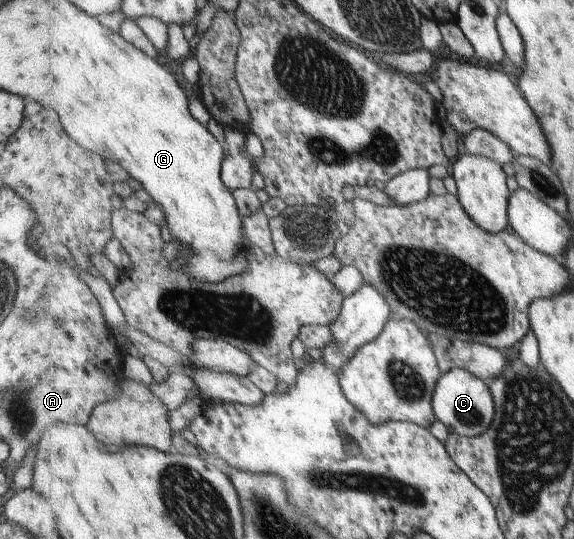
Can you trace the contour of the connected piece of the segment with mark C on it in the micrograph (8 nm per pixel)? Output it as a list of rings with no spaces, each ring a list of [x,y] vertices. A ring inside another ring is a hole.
[[[460,368],[443,373],[438,379],[433,394],[433,409],[449,433],[470,438],[483,435],[490,428],[496,414],[495,400],[489,385],[469,370]]]

